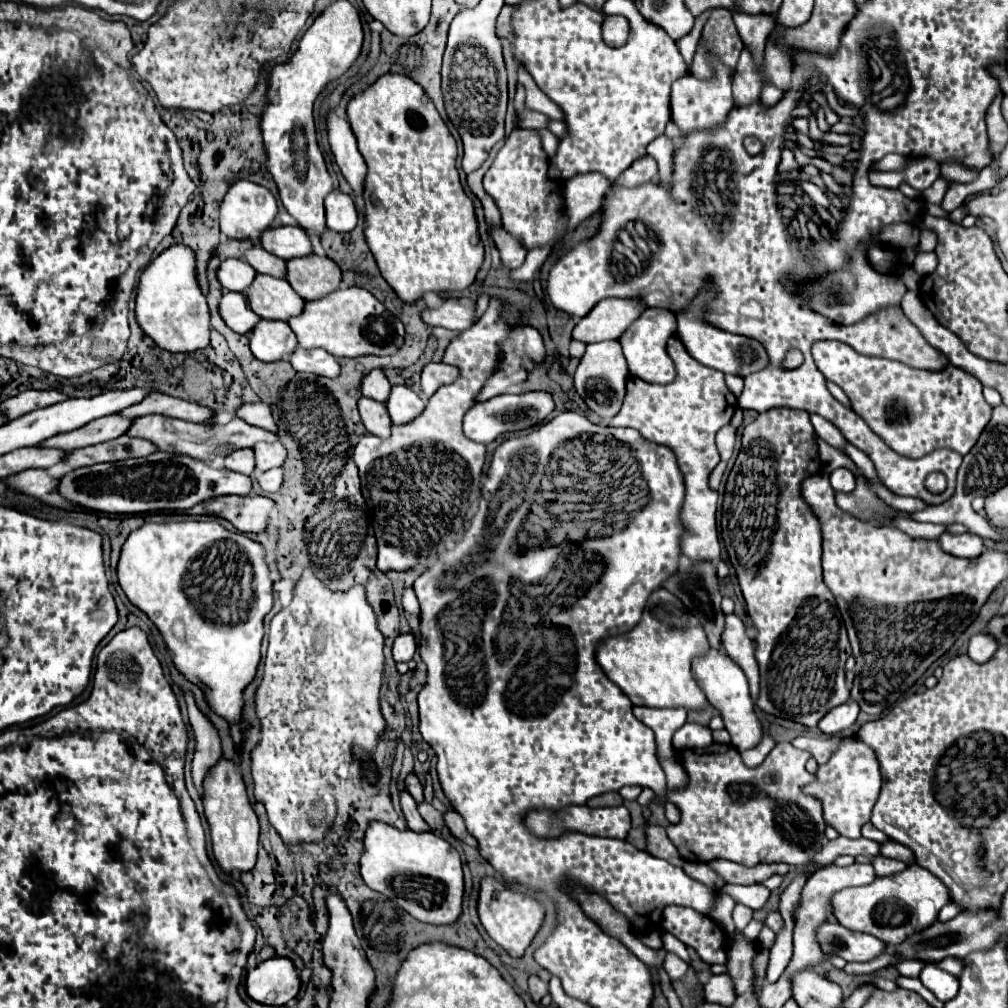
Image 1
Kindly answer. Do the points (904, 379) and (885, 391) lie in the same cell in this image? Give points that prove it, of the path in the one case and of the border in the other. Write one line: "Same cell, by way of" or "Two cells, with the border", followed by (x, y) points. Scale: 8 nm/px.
Same cell, by way of (893, 386)

